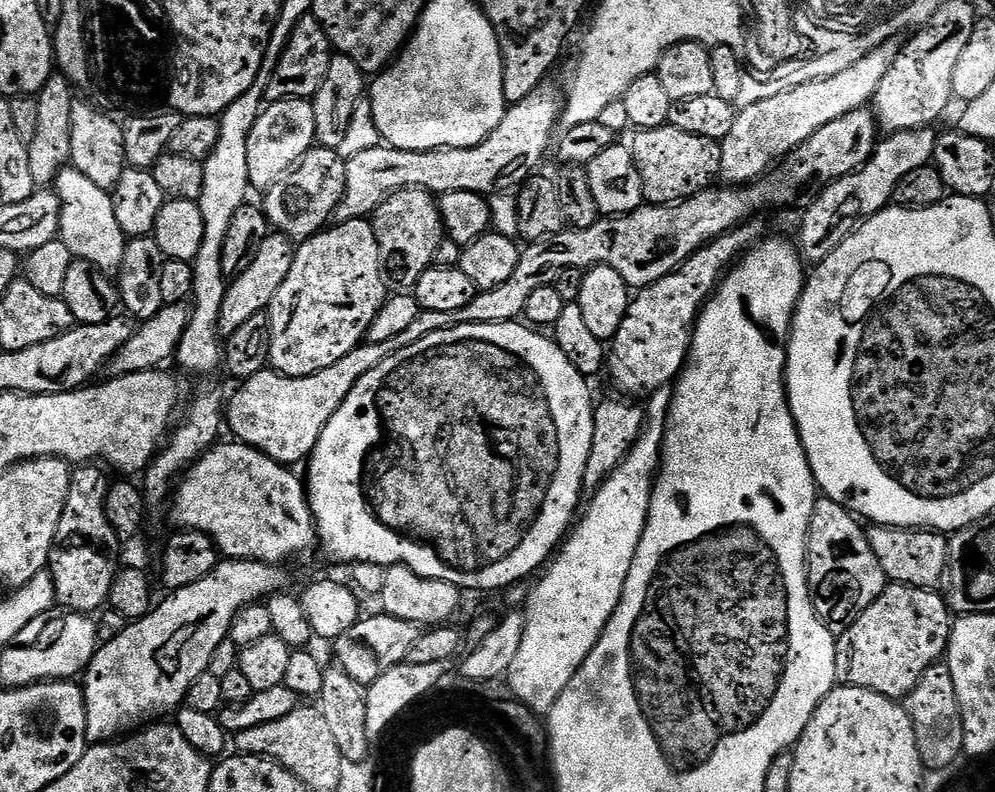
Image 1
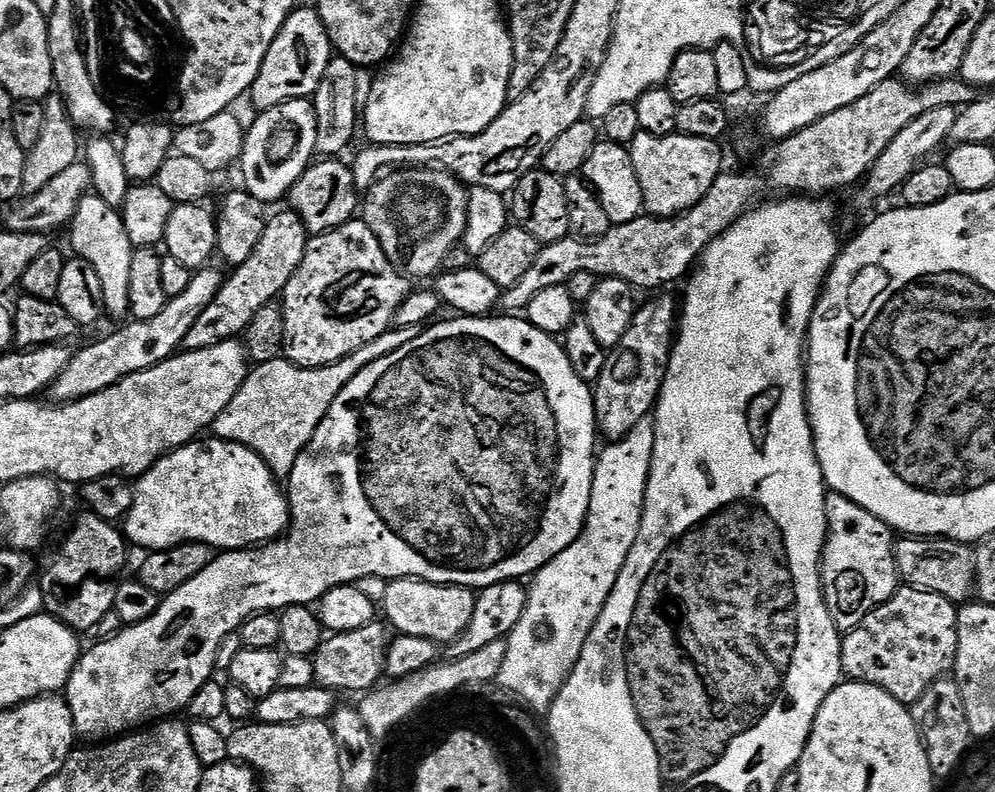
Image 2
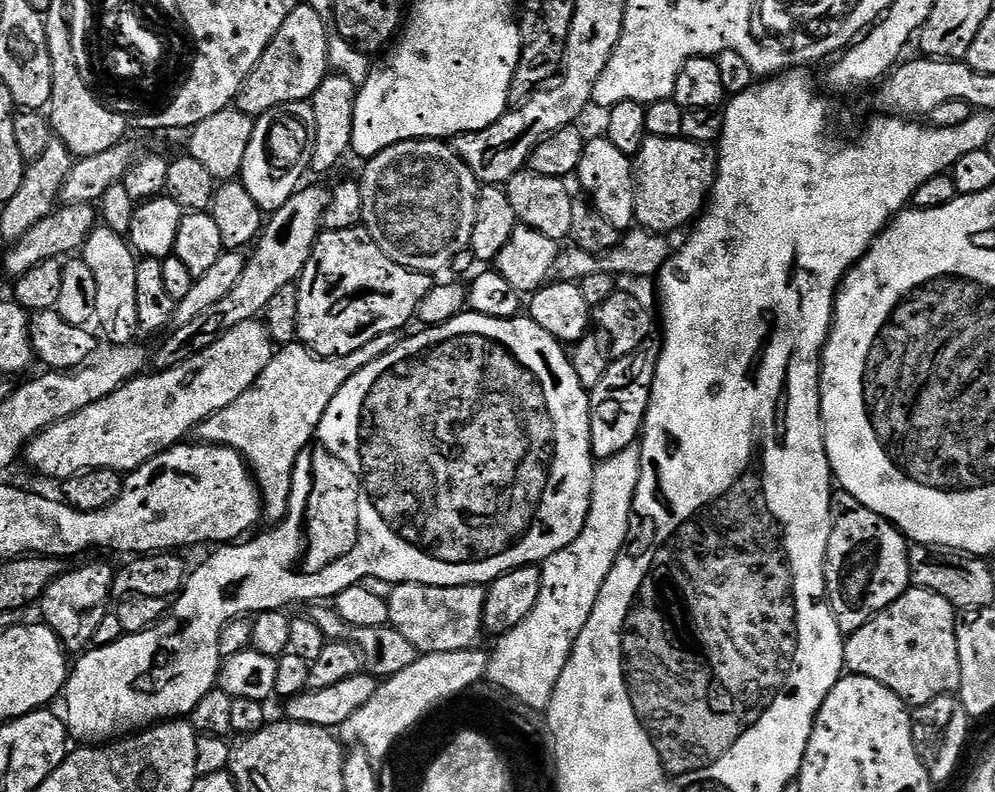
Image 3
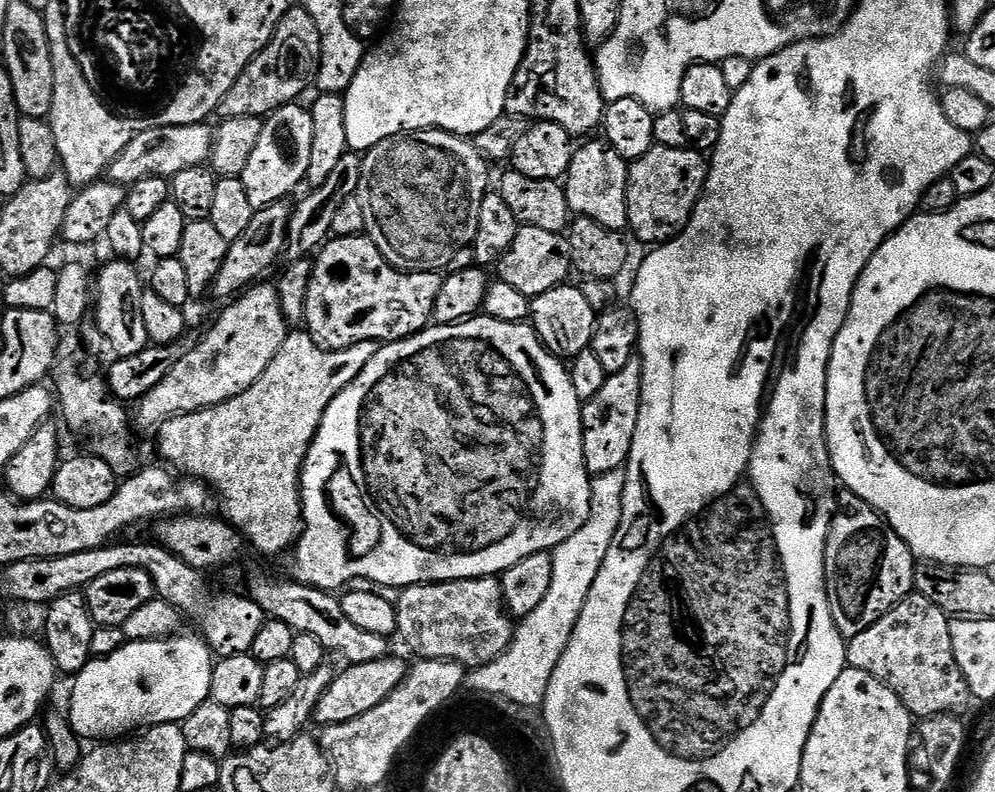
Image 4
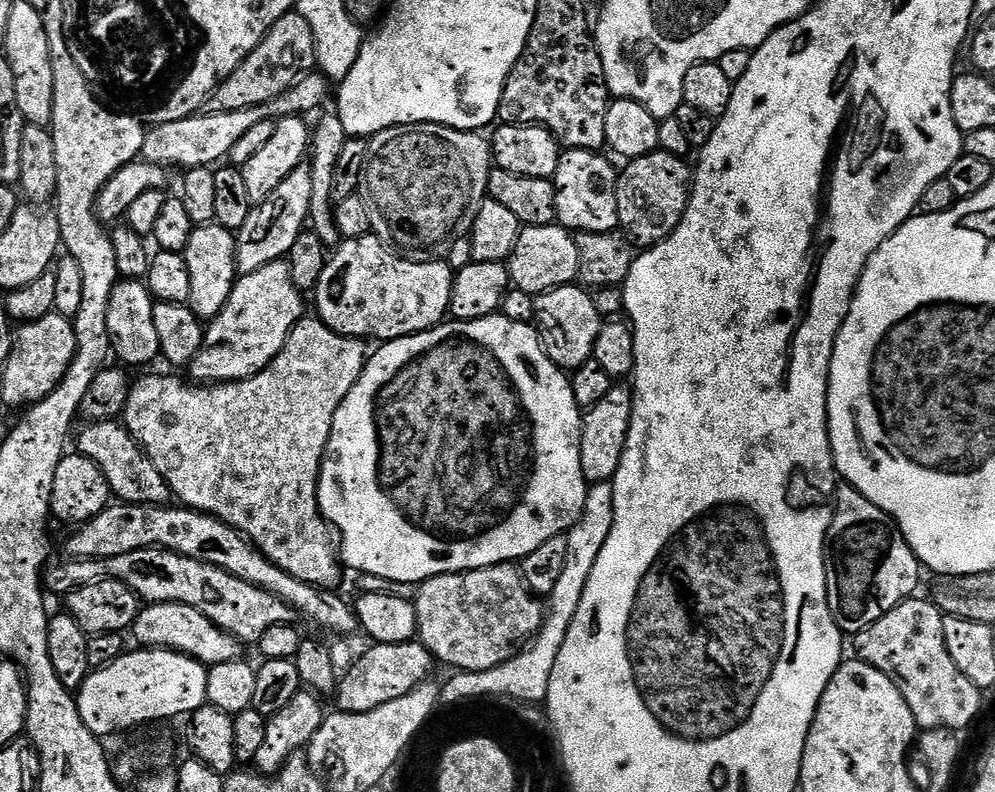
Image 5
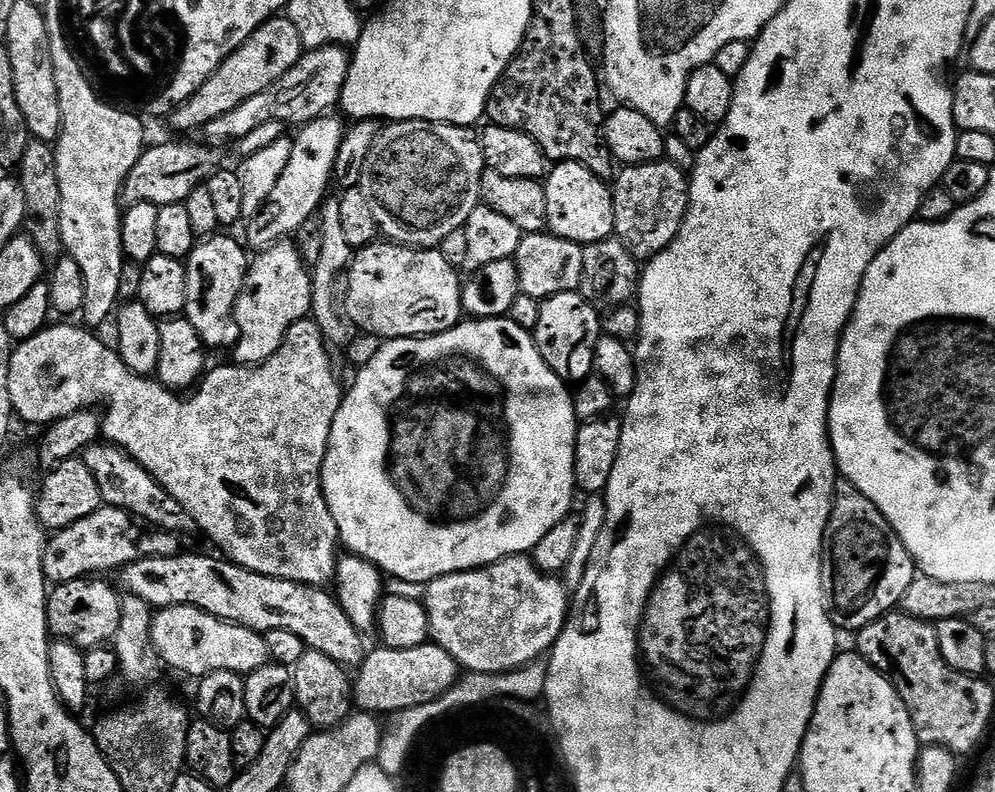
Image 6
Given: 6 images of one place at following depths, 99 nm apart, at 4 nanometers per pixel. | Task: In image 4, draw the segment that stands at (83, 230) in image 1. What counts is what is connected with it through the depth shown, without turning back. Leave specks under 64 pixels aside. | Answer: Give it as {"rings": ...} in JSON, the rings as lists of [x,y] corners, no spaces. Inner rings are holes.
{"rings":[[[115,258],[109,261],[94,280],[94,324],[102,340],[116,351],[117,357],[138,354],[150,344],[146,322],[142,322],[142,294],[146,291],[146,284],[140,281],[135,263]]]}

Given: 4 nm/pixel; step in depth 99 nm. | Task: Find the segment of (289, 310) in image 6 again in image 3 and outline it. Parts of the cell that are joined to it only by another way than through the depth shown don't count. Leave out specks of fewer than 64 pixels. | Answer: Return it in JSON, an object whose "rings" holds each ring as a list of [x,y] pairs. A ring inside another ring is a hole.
{"rings":[[[259,319],[247,320],[242,322],[242,326],[234,326],[234,330],[230,330],[222,338],[218,338],[218,342],[214,342],[214,346],[210,346],[206,350],[202,350],[197,356],[190,357],[186,362],[182,362],[178,366],[174,366],[165,372],[156,372],[149,374],[141,374],[135,380],[129,380],[119,388],[117,392],[112,392],[106,398],[102,398],[98,402],[94,402],[90,406],[86,406],[82,410],[78,410],[78,414],[74,414],[70,418],[66,418],[62,422],[50,425],[45,432],[39,432],[33,440],[29,440],[26,445],[26,457],[28,456],[28,464],[36,472],[41,472],[44,476],[49,476],[52,480],[63,482],[72,476],[78,476],[82,472],[92,472],[95,468],[109,468],[121,474],[133,472],[138,466],[142,466],[146,462],[150,462],[150,458],[154,458],[160,452],[165,452],[167,448],[175,448],[177,444],[185,439],[184,436],[188,431],[195,429],[206,418],[210,418],[218,410],[222,410],[226,406],[230,406],[230,402],[234,402],[234,398],[238,398],[242,394],[246,394],[246,390],[250,390],[250,386],[254,386],[254,382],[258,378],[258,374],[262,374],[262,370],[266,370],[266,366],[272,361],[274,355],[274,345],[272,339],[268,336],[268,330],[264,327]]]}

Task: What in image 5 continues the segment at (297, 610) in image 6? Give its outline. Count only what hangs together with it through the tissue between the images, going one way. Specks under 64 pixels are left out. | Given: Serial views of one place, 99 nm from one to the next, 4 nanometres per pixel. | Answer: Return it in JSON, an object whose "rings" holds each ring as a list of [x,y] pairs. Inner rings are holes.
{"rings":[[[143,548],[134,550],[130,554],[118,554],[114,558],[101,560],[68,558],[65,561],[65,564],[54,565],[53,563],[42,577],[45,589],[49,593],[57,592],[60,598],[66,598],[82,586],[94,586],[94,582],[99,580],[117,580],[133,588],[141,601],[148,604],[178,602],[186,606],[194,606],[194,610],[206,614],[210,622],[214,622],[245,645],[255,645],[259,642],[262,634],[270,630],[270,626],[291,624],[294,620],[291,606],[282,602],[282,598],[248,582],[242,582],[240,578],[234,578],[234,574],[226,574],[226,570],[218,570],[218,566],[210,566],[167,552],[165,548]]]}

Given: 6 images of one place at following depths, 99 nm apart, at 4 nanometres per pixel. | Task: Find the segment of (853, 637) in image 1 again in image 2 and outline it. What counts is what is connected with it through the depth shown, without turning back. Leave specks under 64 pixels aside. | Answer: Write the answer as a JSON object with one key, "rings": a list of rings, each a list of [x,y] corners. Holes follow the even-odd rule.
{"rings":[[[907,586],[897,587],[896,593],[885,604],[878,606],[856,628],[849,628],[843,633],[840,642],[840,661],[842,673],[849,681],[858,684],[873,684],[886,694],[905,706],[915,704],[934,682],[945,679],[956,667],[958,654],[958,618],[957,605],[951,600],[942,598],[942,594],[934,594],[926,590],[918,590]]]}

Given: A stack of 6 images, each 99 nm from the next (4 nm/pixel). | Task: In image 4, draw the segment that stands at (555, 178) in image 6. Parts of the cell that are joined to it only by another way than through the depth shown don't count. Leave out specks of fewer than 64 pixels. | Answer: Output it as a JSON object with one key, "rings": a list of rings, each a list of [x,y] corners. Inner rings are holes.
{"rings":[[[592,138],[575,149],[572,153],[572,161],[568,167],[567,176],[563,177],[564,193],[568,203],[568,211],[573,217],[585,216],[602,226],[606,226],[615,232],[624,232],[628,227],[628,215],[626,214],[626,190],[628,189],[629,161],[624,160],[607,142]]]}

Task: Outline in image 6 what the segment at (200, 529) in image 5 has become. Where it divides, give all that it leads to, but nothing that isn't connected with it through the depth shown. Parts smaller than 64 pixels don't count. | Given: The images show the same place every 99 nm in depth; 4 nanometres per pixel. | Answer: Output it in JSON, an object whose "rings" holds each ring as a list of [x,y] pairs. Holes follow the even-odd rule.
{"rings":[[[102,506],[94,510],[94,514],[82,518],[82,522],[74,522],[74,526],[55,533],[45,543],[44,579],[49,585],[55,586],[108,574],[104,572],[115,573],[146,556],[181,555],[181,537],[177,533],[166,532],[162,528],[152,528],[149,533],[143,530],[148,531],[142,527],[141,521],[130,515],[125,508]]]}

